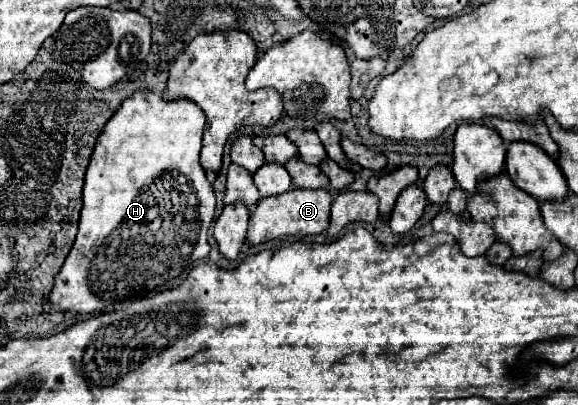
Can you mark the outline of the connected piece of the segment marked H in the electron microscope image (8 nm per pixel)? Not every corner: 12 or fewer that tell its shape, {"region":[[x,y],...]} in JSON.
{"region":[[151,90],[95,142],[51,304],[155,296],[209,256],[205,112]]}

